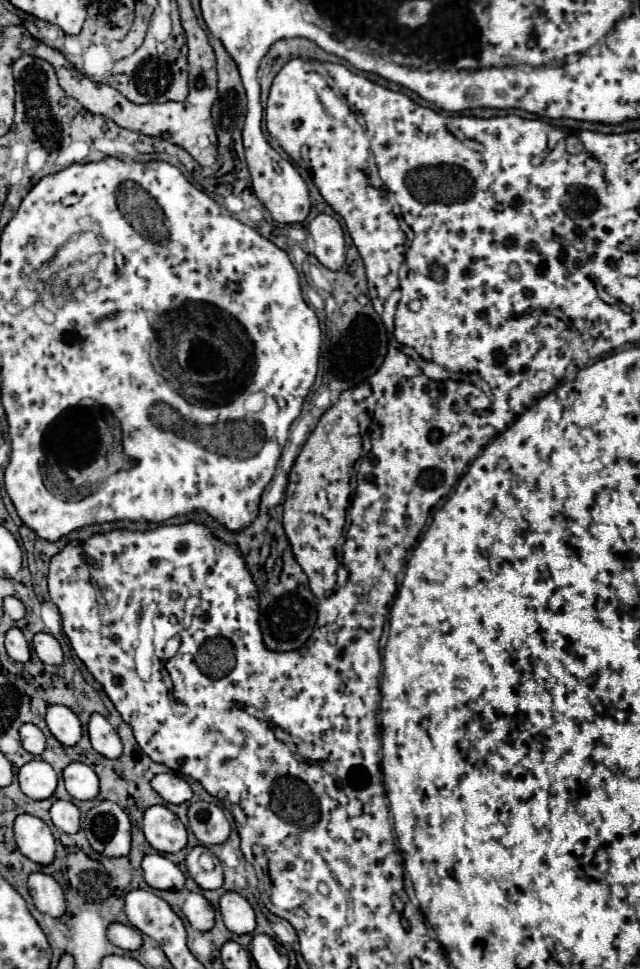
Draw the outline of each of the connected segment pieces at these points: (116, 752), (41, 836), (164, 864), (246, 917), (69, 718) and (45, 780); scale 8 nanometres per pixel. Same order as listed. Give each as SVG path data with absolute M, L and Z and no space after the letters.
M99 713L91 715L89 737L91 737L93 749L97 753L105 755L107 759L117 759L123 753L123 745L121 745L121 739L119 739L115 727L107 721L107 717L103 717Z
M19 815L15 819L17 849L39 865L49 865L55 859L55 837L51 829L35 815Z
M159 853L145 855L143 873L145 873L147 885L153 889L169 891L169 889L183 889L185 885L185 875L181 873L181 869L165 855L159 855Z
M227 891L221 897L219 909L221 909L221 915L223 915L225 927L231 933L237 933L237 935L253 933L253 929L255 929L255 913L253 913L253 907L247 903L245 897L241 897L235 891Z
M51 705L47 709L47 727L53 733L53 737L65 745L65 747L73 747L75 743L79 743L83 731L81 731L81 723L77 719L77 715L65 707L65 705Z
M33 759L19 769L21 791L37 801L53 797L57 789L57 773L53 767L41 759Z

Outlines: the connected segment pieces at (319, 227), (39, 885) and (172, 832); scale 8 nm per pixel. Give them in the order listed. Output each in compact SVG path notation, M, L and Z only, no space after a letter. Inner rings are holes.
M317 215L309 223L309 235L313 239L313 255L331 271L339 271L345 263L343 229L335 217Z
M31 873L27 881L29 893L33 897L35 907L51 917L61 917L65 915L65 905L63 905L63 889L61 885L45 873Z
M155 805L145 811L143 833L159 853L179 853L187 845L185 825L163 805Z

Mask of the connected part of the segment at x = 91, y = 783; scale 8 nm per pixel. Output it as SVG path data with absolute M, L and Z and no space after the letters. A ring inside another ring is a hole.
M71 763L63 771L65 787L73 799L93 801L99 793L99 779L95 771L83 763Z

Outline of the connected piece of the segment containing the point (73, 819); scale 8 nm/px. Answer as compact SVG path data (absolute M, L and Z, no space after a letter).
M57 799L51 807L51 821L53 825L63 831L63 833L77 833L79 831L79 821L81 821L81 813L79 809L71 803L71 801L63 801Z

